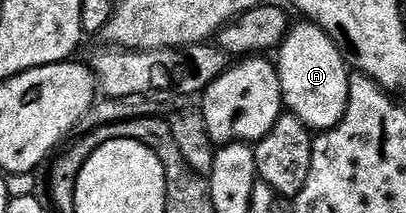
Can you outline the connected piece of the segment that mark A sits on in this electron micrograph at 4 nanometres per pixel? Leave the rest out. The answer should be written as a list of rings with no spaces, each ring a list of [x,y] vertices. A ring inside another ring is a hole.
[[[299,21],[303,22],[292,25],[277,51],[283,105],[313,132],[331,130],[347,114],[352,71],[339,45],[316,22]]]

